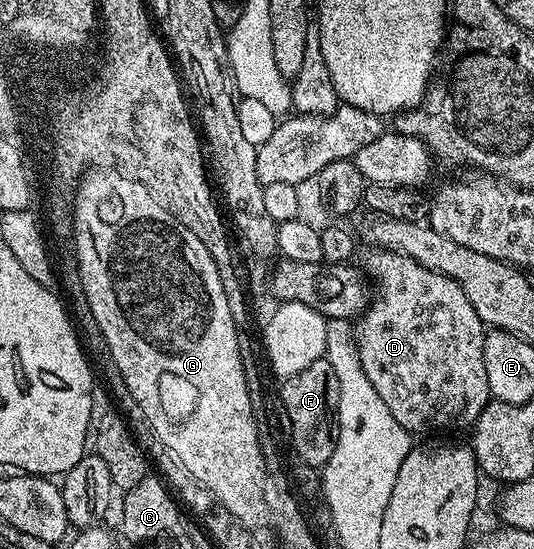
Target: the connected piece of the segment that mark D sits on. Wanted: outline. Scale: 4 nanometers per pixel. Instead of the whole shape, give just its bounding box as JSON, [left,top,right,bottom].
[355,248,491,435]

